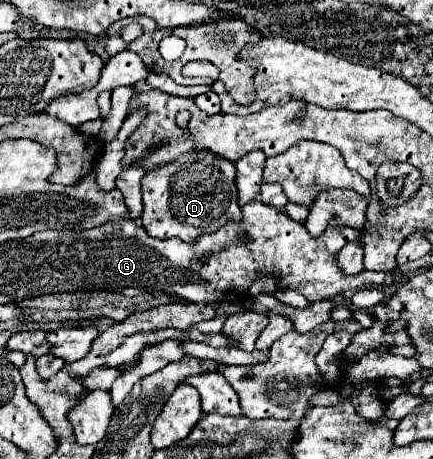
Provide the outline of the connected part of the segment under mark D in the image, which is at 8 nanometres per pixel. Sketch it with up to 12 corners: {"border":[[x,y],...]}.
{"border":[[207,152],[147,172],[143,228],[195,242],[241,222],[235,164]]}

